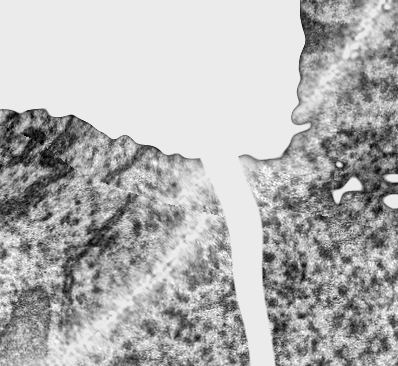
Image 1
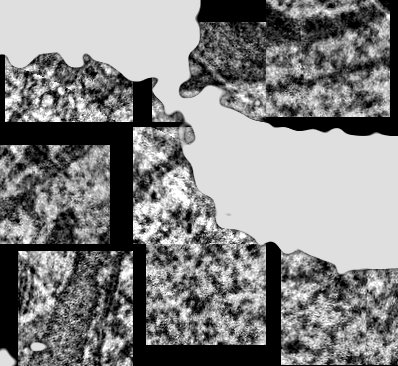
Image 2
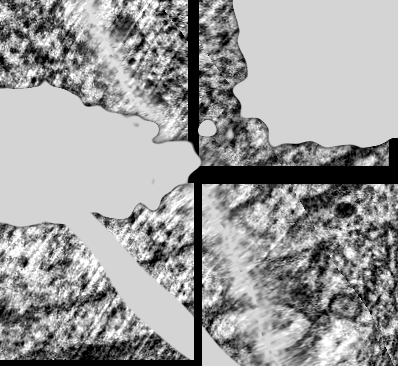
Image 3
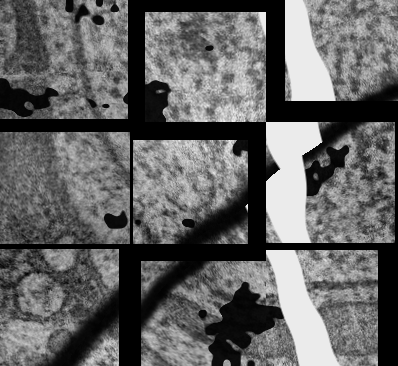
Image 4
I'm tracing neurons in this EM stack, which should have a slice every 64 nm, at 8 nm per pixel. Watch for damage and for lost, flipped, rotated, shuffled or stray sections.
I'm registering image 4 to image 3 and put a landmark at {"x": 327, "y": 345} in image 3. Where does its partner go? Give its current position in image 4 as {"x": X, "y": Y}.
{"x": 24, "y": 327}

